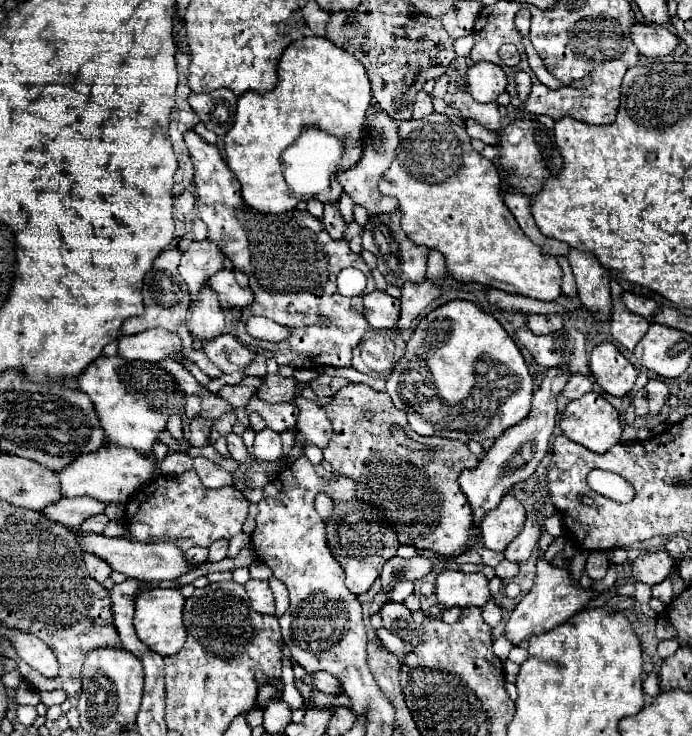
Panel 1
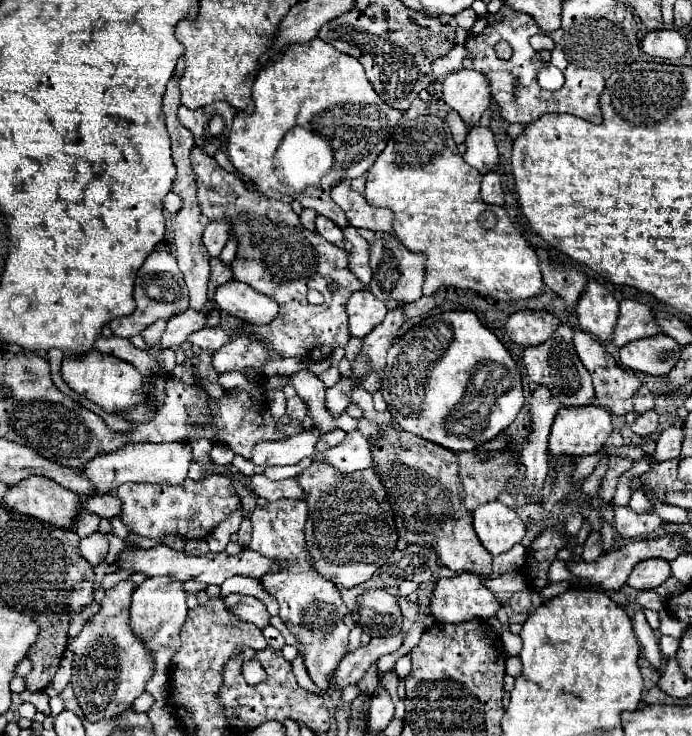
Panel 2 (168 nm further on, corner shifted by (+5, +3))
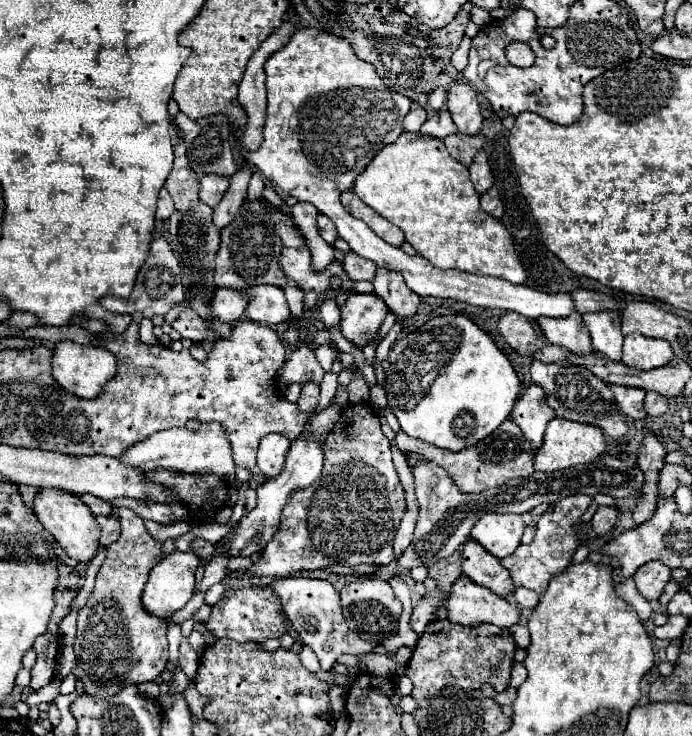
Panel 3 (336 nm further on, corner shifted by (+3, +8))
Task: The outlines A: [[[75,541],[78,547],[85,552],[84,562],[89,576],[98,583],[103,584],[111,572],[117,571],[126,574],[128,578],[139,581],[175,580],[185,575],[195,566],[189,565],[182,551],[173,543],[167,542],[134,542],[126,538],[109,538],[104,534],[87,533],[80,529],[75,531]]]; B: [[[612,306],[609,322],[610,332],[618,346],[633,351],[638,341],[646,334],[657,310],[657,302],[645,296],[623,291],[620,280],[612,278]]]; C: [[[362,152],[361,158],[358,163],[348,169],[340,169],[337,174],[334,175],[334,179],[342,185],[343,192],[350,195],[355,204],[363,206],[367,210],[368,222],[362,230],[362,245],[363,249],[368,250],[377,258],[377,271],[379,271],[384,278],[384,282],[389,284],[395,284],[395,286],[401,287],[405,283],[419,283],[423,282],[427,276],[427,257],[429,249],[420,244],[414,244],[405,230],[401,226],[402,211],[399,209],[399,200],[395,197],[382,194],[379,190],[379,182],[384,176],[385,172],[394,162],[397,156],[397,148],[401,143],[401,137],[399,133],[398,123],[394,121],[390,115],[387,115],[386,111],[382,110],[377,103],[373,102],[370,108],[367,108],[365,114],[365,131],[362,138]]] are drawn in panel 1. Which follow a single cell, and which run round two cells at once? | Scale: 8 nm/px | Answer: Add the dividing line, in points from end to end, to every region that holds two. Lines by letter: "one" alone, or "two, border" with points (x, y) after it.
A: two, border (85, 553), (88, 552), (101, 557), (112, 570)
B: two, border (623, 291), (620, 301), (628, 309), (644, 316), (651, 322)
C: two, border (398, 209), (383, 212), (369, 215)

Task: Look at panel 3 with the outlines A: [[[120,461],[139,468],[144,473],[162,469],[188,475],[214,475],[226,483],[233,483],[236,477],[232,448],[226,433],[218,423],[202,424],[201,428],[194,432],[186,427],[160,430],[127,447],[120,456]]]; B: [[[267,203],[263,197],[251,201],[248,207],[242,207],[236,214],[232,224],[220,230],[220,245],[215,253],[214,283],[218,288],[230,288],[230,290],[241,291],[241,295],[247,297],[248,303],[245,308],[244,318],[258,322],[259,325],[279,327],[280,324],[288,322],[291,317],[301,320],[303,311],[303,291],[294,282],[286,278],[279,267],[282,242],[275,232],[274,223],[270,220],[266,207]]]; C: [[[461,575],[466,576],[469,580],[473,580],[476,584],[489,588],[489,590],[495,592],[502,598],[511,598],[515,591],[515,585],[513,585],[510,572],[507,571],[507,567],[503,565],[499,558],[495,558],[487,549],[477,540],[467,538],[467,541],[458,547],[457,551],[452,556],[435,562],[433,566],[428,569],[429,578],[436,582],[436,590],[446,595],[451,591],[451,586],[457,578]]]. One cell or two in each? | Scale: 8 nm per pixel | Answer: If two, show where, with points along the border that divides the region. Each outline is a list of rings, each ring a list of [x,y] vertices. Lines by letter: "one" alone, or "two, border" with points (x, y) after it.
A: one
B: two, border (241, 291), (246, 287), (262, 283), (280, 287), (284, 292), (292, 316)
C: two, border (461, 546), (459, 563), (462, 574)

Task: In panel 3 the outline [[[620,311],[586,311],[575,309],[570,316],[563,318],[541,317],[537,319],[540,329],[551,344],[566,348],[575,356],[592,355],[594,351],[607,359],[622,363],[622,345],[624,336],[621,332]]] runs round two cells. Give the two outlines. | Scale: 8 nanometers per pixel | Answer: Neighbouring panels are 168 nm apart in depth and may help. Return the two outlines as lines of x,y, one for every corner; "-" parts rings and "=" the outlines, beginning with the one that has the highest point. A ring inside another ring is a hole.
575,309
570,316
563,318
541,317
537,319
540,329
551,344
566,348
575,356
594,353
591,336
582,317
=
586,311
583,320
591,336
594,351
607,359
622,363
622,345
624,336
620,326
620,311

